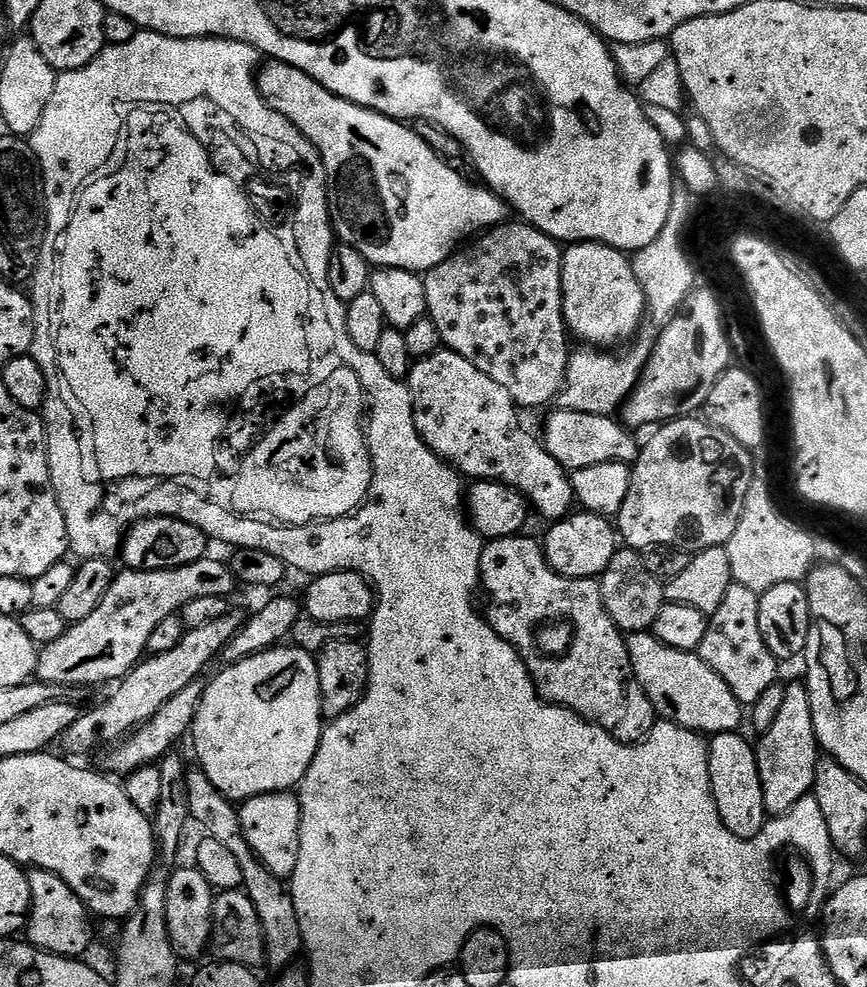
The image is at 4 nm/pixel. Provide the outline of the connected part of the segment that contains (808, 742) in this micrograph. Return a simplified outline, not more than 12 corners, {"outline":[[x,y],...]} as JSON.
{"outline":[[787,685],[755,749],[769,817],[815,789],[808,689]]}

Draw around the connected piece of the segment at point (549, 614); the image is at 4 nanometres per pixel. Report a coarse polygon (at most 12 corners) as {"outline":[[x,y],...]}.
{"outline":[[527,535],[480,563],[537,692],[621,744],[658,717],[595,579]]}

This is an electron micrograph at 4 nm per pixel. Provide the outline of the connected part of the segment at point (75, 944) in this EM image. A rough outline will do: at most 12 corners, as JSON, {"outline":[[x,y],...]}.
{"outline":[[28,872],[27,943],[83,957],[90,913],[58,878]]}

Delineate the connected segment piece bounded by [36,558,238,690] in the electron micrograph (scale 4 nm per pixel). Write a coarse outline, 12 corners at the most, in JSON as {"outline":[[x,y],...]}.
{"outline":[[205,558],[117,571],[94,614],[43,645],[36,676],[68,690],[123,680],[158,622],[228,598]]}

